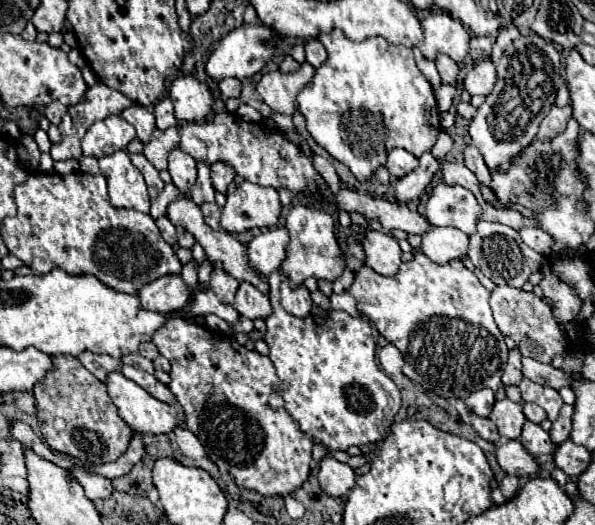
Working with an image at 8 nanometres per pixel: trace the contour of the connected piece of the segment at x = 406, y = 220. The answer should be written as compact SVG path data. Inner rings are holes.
M339 190L337 194L339 208L347 212L361 212L363 216L381 222L385 230L401 228L407 234L419 234L425 232L425 228L431 228L431 224L421 216L417 210L411 210L405 202L397 200L387 200L387 198L377 198L369 194L359 194L355 190Z

